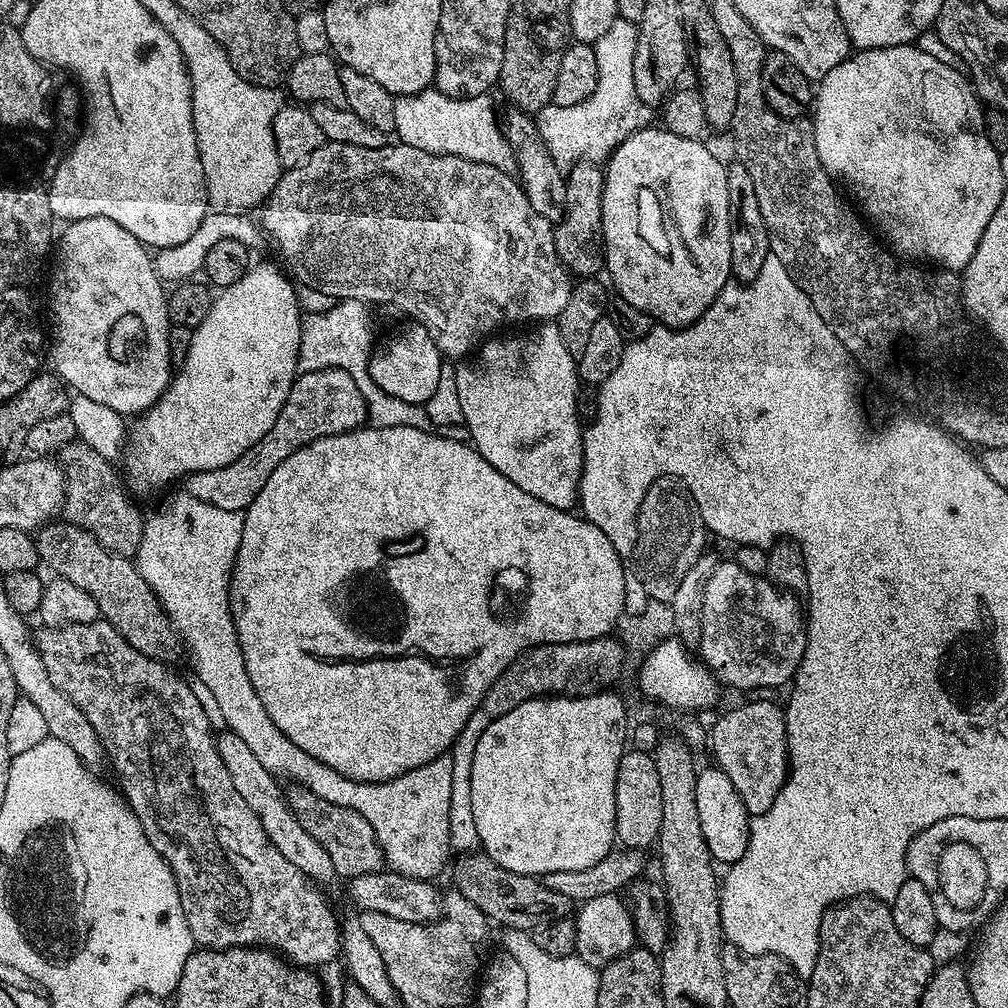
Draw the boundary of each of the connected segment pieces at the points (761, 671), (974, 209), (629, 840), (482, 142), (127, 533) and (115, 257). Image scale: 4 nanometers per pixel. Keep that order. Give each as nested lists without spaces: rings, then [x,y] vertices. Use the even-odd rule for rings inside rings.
[[[735,562],[717,563],[702,594],[702,634],[698,645],[703,663],[711,668],[717,681],[732,688],[776,688],[795,677],[808,641],[806,616],[796,600],[799,599],[793,593],[781,591],[764,576],[746,574]]]
[[[915,43],[856,50],[849,55],[847,60],[834,66],[834,70],[827,72],[818,81],[818,87],[814,92],[814,115],[811,120],[812,137],[816,143],[818,158],[822,166],[828,171],[829,176],[839,181],[841,185],[844,183],[856,195],[861,208],[859,211],[867,217],[870,224],[870,219],[872,219],[871,227],[877,233],[884,232],[883,239],[901,257],[902,255],[909,256],[912,259],[909,261],[912,262],[923,262],[925,265],[935,266],[940,270],[963,273],[970,258],[974,258],[974,250],[978,250],[978,242],[982,242],[982,234],[986,234],[986,226],[990,226],[990,218],[994,218],[994,210],[998,210],[998,202],[1002,202],[1002,198],[1006,195],[1006,181],[1002,178],[1000,153],[990,142],[988,135],[984,133],[982,101],[976,95],[971,79],[960,68],[951,68],[943,62],[938,62],[933,55],[926,54],[925,51],[917,48]]]
[[[627,749],[615,778],[615,832],[617,843],[628,850],[646,850],[659,839],[662,824],[662,794],[656,759],[651,753]]]
[[[435,86],[425,92],[394,99],[394,136],[399,143],[414,146],[439,156],[457,156],[470,162],[486,162],[507,169],[513,163],[514,151],[504,136],[501,121],[492,109],[491,95],[447,96]]]
[[[79,442],[69,444],[62,453],[62,467],[64,469],[64,479],[66,481],[66,491],[64,493],[64,507],[62,516],[69,524],[77,524],[82,530],[94,534],[106,550],[110,550],[119,556],[135,557],[138,546],[144,537],[145,513],[140,513],[140,508],[128,497],[128,492],[124,489],[124,480],[116,473],[117,465],[113,461],[102,458],[98,450],[90,450],[90,446]]]
[[[82,218],[63,225],[64,233],[59,233],[58,243],[54,248],[56,269],[52,272],[52,328],[50,324],[50,352],[52,348],[52,364],[56,375],[67,385],[73,393],[94,398],[94,402],[102,402],[102,406],[110,406],[110,410],[118,410],[118,414],[125,418],[143,414],[162,398],[169,384],[172,383],[174,365],[170,358],[170,342],[168,341],[168,297],[165,281],[156,273],[154,256],[139,240],[130,234],[130,230],[122,230],[118,222],[110,222],[110,218]]]

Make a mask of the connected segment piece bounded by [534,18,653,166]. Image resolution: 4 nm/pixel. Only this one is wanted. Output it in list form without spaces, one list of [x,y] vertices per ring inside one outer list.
[[[616,19],[614,26],[602,34],[595,42],[596,57],[598,58],[598,86],[594,86],[594,94],[586,98],[586,102],[578,102],[578,106],[558,106],[550,103],[541,112],[535,113],[534,119],[542,139],[550,154],[561,166],[571,166],[578,160],[593,162],[607,161],[614,149],[630,134],[639,128],[647,128],[653,123],[653,109],[638,98],[638,90],[634,86],[634,52],[636,50],[637,25]]]

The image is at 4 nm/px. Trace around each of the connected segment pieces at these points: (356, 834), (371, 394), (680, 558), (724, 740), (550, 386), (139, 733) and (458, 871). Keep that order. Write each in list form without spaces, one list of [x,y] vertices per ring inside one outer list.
[[[299,786],[289,787],[286,795],[294,818],[298,818],[306,834],[310,834],[310,838],[314,838],[314,842],[318,842],[318,846],[322,846],[326,854],[330,854],[330,862],[334,862],[337,877],[355,878],[362,874],[379,872],[385,867],[384,852],[374,834],[374,826],[370,826],[370,822],[366,822],[366,818],[362,818],[358,810],[319,800],[310,790]]]
[[[346,299],[330,305],[332,307],[316,312],[301,321],[298,354],[299,373],[314,370],[342,369],[354,379],[368,404],[368,420],[375,428],[386,426],[411,426],[415,429],[431,429],[425,405],[405,402],[394,395],[386,394],[374,382],[369,373],[369,359],[372,357],[374,339],[370,328],[369,307],[363,300]]]
[[[662,476],[649,484],[646,494],[640,497],[640,509],[636,511],[636,550],[634,559],[640,569],[638,575],[644,591],[653,601],[671,602],[686,570],[705,551],[706,529],[700,513],[700,505],[688,493],[679,479]]]
[[[752,700],[749,704],[740,704],[729,712],[724,712],[710,724],[710,744],[712,740],[712,756],[715,767],[720,768],[730,782],[734,782],[734,790],[742,798],[749,817],[760,816],[774,802],[780,793],[780,787],[788,779],[788,739],[784,725],[784,708],[772,700]]]
[[[540,322],[535,326],[529,327],[527,330],[517,332],[520,332],[517,336],[497,335],[495,338],[483,341],[475,353],[475,356],[477,355],[476,360],[468,358],[455,365],[459,405],[462,406],[462,424],[464,428],[468,427],[469,437],[467,436],[467,439],[470,441],[472,447],[478,450],[478,454],[482,454],[482,458],[486,458],[486,462],[490,462],[490,466],[494,466],[494,470],[498,470],[498,474],[506,474],[506,478],[510,478],[510,482],[514,482],[514,486],[519,486],[520,489],[526,490],[526,494],[534,494],[534,498],[546,502],[546,506],[572,510],[578,504],[580,475],[582,474],[582,466],[584,465],[584,433],[582,431],[582,423],[580,424],[582,414],[576,409],[576,399],[582,390],[578,360],[577,357],[572,356],[566,350],[566,344],[562,342],[559,323]]]
[[[101,618],[90,622],[89,624],[66,624],[63,626],[40,626],[40,629],[35,629],[34,639],[36,641],[36,649],[40,651],[40,657],[42,658],[42,664],[46,666],[46,674],[50,674],[50,682],[54,682],[54,686],[58,686],[58,690],[62,690],[62,694],[66,694],[76,705],[78,710],[82,710],[82,714],[86,714],[86,718],[90,722],[90,726],[94,726],[94,730],[100,736],[100,742],[104,746],[104,750],[107,756],[107,759],[110,761],[112,759],[112,764],[116,767],[116,772],[120,775],[120,784],[119,787],[122,789],[122,795],[129,808],[132,809],[132,813],[138,818],[138,822],[142,826],[142,830],[146,834],[146,838],[150,841],[154,847],[162,854],[164,861],[170,866],[170,870],[174,874],[176,879],[176,885],[178,886],[178,894],[182,898],[182,910],[186,914],[186,922],[190,926],[190,934],[196,939],[197,945],[202,948],[266,948],[269,950],[275,950],[277,953],[283,954],[293,965],[299,966],[301,968],[306,968],[309,970],[316,970],[316,967],[319,964],[328,964],[332,959],[339,957],[341,955],[340,951],[340,929],[342,927],[341,921],[338,919],[336,921],[336,916],[332,913],[332,908],[330,905],[324,901],[324,896],[321,889],[318,887],[315,880],[311,880],[306,874],[302,874],[302,870],[298,866],[293,866],[286,857],[278,851],[278,846],[274,846],[274,842],[270,842],[270,838],[266,834],[266,830],[262,830],[262,822],[258,822],[258,814],[254,814],[254,810],[250,810],[250,806],[246,806],[246,801],[234,790],[233,781],[230,779],[230,773],[226,768],[224,762],[222,762],[222,755],[219,754],[217,748],[217,737],[214,735],[214,729],[212,728],[210,722],[207,721],[205,711],[202,708],[202,704],[198,702],[194,696],[194,690],[191,689],[189,681],[187,679],[179,680],[174,673],[171,672],[169,665],[167,663],[155,660],[150,658],[146,654],[142,654],[130,646],[130,642],[126,642],[126,638],[122,634],[118,634],[118,630],[114,630],[114,626],[110,626],[107,620]]]
[[[464,854],[459,857],[460,861],[456,865],[453,863],[452,876],[456,879],[454,884],[455,891],[461,892],[470,902],[474,902],[474,906],[478,906],[478,910],[482,910],[482,914],[488,917],[489,921],[504,924],[505,929],[520,928],[522,931],[531,933],[532,929],[549,924],[555,920],[566,920],[573,915],[574,902],[570,898],[566,898],[566,894],[558,894],[558,890],[550,890],[535,876],[523,876],[522,874],[514,874],[510,870],[506,870],[502,866],[498,866],[489,856],[483,854]]]

